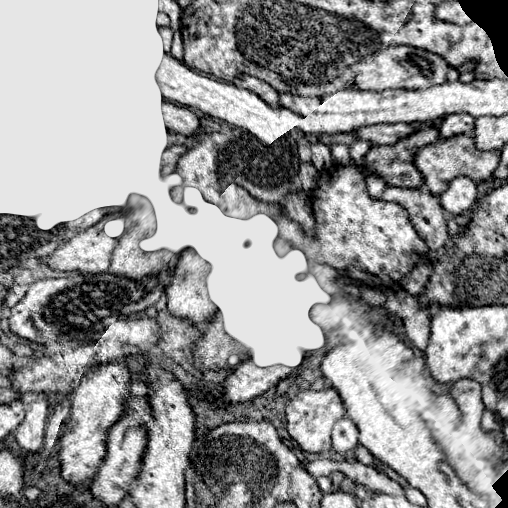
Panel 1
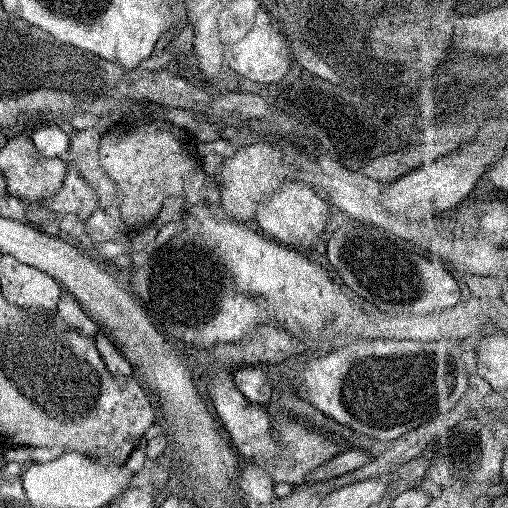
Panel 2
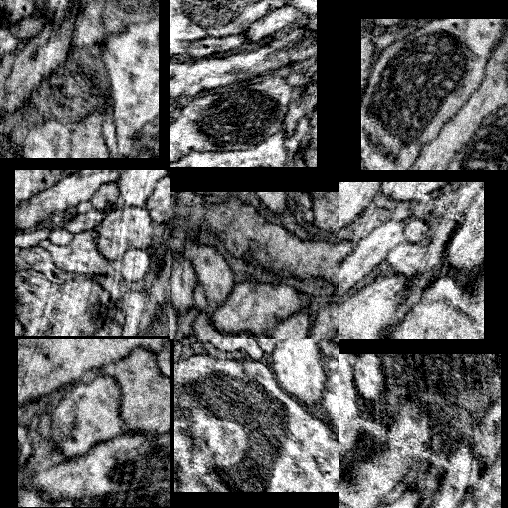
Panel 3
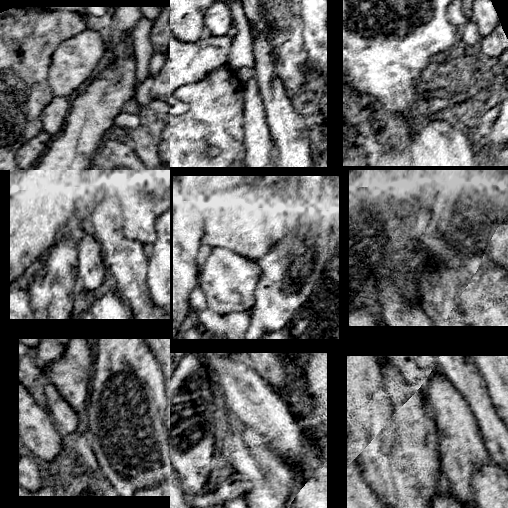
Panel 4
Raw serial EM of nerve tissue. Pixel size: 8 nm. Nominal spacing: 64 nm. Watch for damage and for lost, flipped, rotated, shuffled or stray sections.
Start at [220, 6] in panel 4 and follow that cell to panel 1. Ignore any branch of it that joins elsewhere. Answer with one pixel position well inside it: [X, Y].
[460, 195]

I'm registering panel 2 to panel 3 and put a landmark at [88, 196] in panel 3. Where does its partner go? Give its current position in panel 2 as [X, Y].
[8, 220]

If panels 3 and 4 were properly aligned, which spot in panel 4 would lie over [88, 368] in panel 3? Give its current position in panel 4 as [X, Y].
[196, 269]

